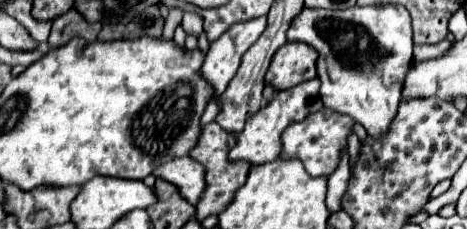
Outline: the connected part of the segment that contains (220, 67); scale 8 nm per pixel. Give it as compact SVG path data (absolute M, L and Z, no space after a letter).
M258 17L252 19L250 23L238 23L238 27L232 27L230 31L226 31L226 35L222 35L222 39L210 45L210 51L204 59L200 73L214 89L212 99L220 97L226 91L230 79L238 71L242 55L250 45L258 41L264 29L266 29L266 17Z

